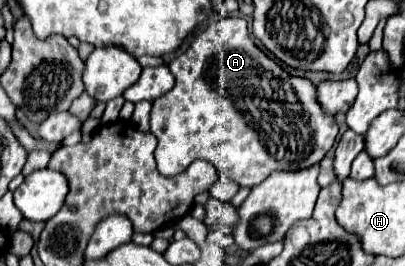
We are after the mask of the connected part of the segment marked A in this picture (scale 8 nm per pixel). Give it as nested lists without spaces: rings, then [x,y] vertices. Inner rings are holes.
[[[229,16],[211,24],[169,64],[169,70],[175,76],[175,86],[159,96],[151,108],[151,132],[159,140],[155,160],[159,172],[165,176],[175,176],[193,160],[205,158],[215,164],[221,176],[239,186],[255,186],[273,170],[301,170],[317,164],[335,142],[339,130],[337,122],[319,108],[311,80],[289,76],[263,50],[259,50],[249,36],[245,18]]]

